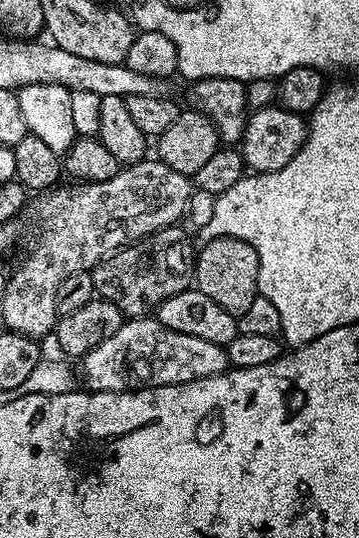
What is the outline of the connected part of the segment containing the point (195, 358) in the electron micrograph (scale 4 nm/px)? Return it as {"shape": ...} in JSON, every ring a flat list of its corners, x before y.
{"shape":[[155,317,129,318,98,349,88,354,92,361,82,361,82,367,94,367,94,377,86,377,86,383,94,391,123,391,124,371,136,379,148,379,149,384,165,387,171,383,182,383,225,374,229,370,228,353,225,348,202,341,202,337,190,337,190,333,178,333,163,327]]}

